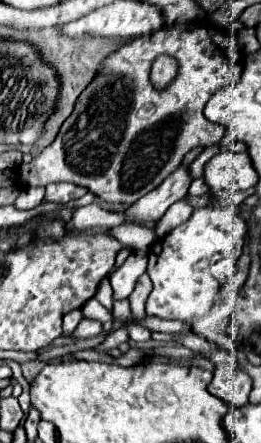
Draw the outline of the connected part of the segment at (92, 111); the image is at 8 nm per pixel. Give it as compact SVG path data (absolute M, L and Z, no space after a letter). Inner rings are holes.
M164 26L160 30L143 35L129 44L123 45L114 52L114 56L106 56L106 64L98 68L98 76L94 82L86 86L86 90L78 96L74 104L74 112L60 126L54 142L44 148L30 164L22 164L16 172L18 184L22 186L46 186L50 182L72 182L78 186L86 186L100 200L110 204L134 204L138 198L158 188L162 180L178 164L182 164L186 152L196 146L214 146L226 136L226 128L222 124L214 124L204 118L202 110L208 98L226 84L232 84L242 74L242 64L230 58L232 40L226 34L216 32L210 26ZM161 54L169 54L178 60L180 74L174 78L170 88L162 88L162 92L154 92L150 84L150 64Z

